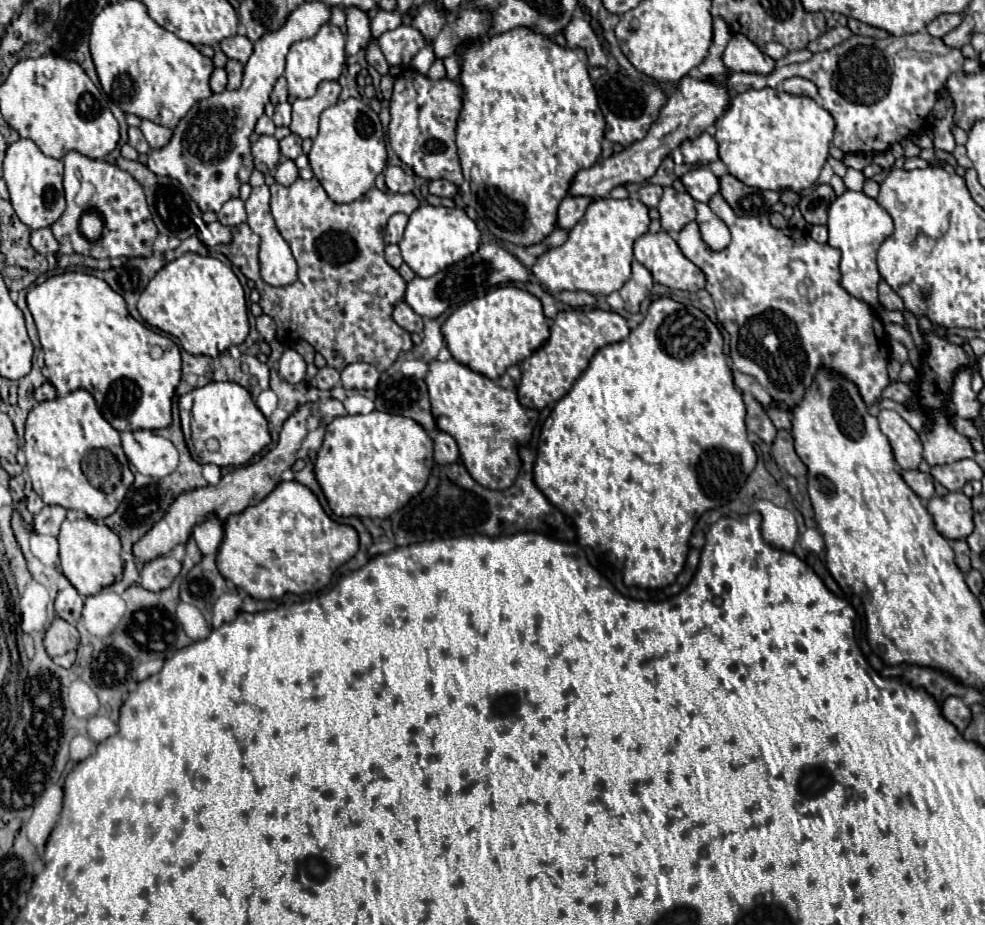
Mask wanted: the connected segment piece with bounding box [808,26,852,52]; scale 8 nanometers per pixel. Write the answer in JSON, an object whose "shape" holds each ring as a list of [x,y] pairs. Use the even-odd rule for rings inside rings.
{"shape":[[[836,26],[836,28],[832,28],[832,30],[826,30],[826,32],[824,32],[822,36],[818,36],[816,40],[812,40],[812,42],[808,44],[808,50],[810,50],[810,52],[824,52],[824,50],[830,50],[832,46],[844,42],[844,40],[850,38],[850,36],[852,36],[852,32],[850,32],[848,26]]]}

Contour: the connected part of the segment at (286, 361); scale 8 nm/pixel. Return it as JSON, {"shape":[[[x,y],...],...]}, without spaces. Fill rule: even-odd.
{"shape":[[[288,348],[280,362],[278,362],[278,374],[286,380],[286,382],[302,382],[304,376],[306,376],[306,362],[304,358],[294,350],[294,348]]]}

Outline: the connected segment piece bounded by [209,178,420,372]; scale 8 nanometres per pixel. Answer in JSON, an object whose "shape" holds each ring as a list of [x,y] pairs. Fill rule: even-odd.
{"shape":[[[298,178],[290,186],[272,184],[270,190],[272,216],[284,240],[290,242],[298,262],[298,280],[284,290],[276,290],[260,278],[260,244],[250,228],[240,230],[240,226],[232,226],[232,240],[209,248],[210,251],[223,254],[246,278],[254,280],[260,292],[260,306],[274,320],[276,338],[284,346],[306,340],[338,372],[352,362],[368,362],[378,372],[384,372],[396,362],[400,352],[412,348],[410,334],[392,320],[394,306],[404,300],[406,282],[384,260],[384,226],[396,212],[412,214],[420,206],[418,198],[414,194],[388,194],[370,188],[350,204],[336,204],[316,178]]]}

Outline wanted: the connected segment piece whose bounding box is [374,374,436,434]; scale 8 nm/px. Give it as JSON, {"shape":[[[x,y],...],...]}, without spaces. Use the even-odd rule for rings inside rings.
{"shape":[[[402,374],[384,376],[376,386],[376,410],[416,420],[428,434],[436,434],[426,382]]]}

